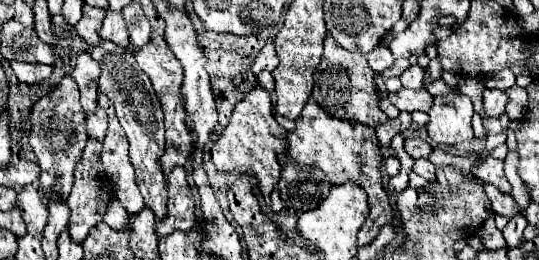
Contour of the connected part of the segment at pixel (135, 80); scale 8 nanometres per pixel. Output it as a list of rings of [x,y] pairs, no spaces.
[[[101,42],[101,46],[93,48],[93,60],[101,66],[99,90],[105,92],[115,104],[117,118],[129,140],[129,158],[135,166],[135,180],[145,198],[145,206],[151,208],[157,220],[165,218],[165,176],[161,170],[159,158],[165,152],[165,128],[163,128],[163,110],[153,92],[153,86],[143,70],[139,70],[133,54],[129,50],[121,50],[121,46],[113,46],[113,42]]]

